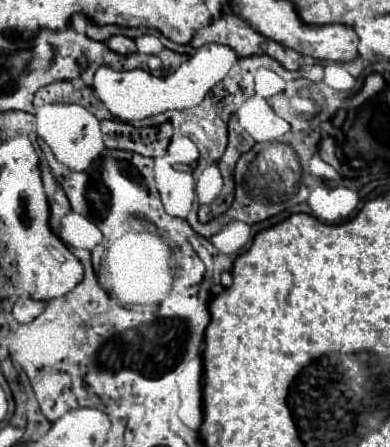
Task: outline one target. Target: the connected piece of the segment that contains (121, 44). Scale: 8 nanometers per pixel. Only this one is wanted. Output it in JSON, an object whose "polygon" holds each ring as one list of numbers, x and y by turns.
{"polygon":[[113,36,111,40,107,40,107,46,111,50,115,50,117,54,123,54,123,56,137,52,135,50,135,42,131,38,125,38,125,36]]}

